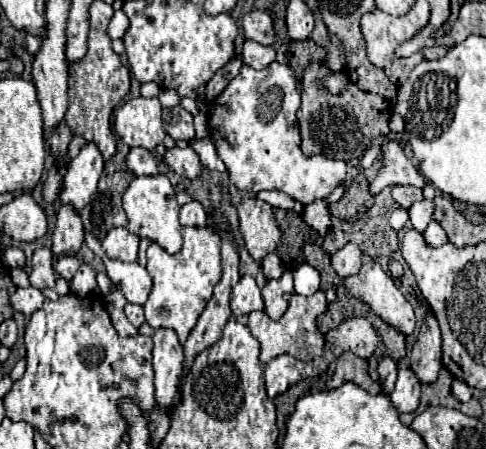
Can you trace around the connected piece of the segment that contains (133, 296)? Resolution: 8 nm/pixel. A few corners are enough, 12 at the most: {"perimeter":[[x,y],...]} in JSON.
{"perimeter":[[102,255],[126,301],[144,305],[152,277],[138,263]]}

